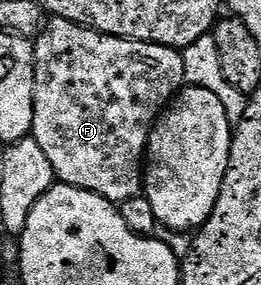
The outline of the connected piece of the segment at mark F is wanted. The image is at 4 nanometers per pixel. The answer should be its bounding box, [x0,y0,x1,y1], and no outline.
[32,17,186,202]

